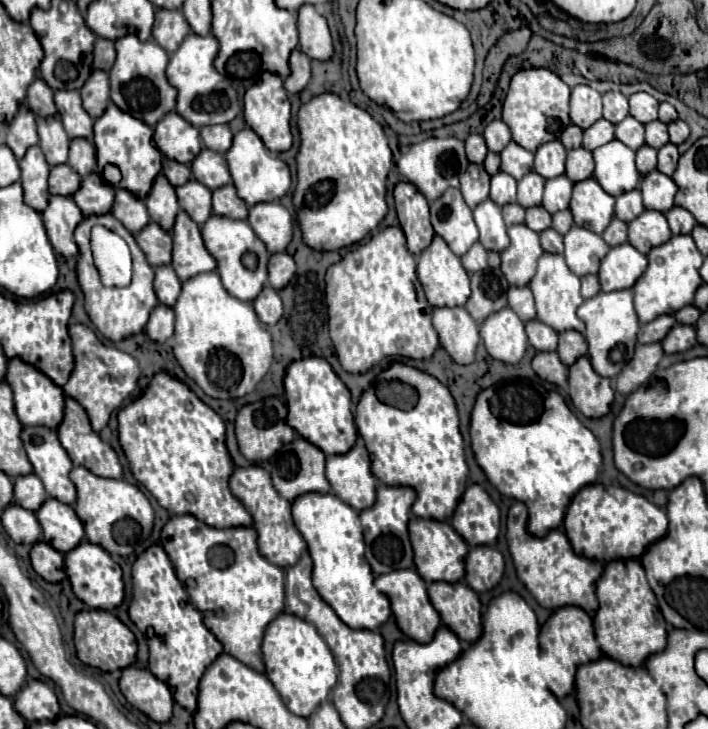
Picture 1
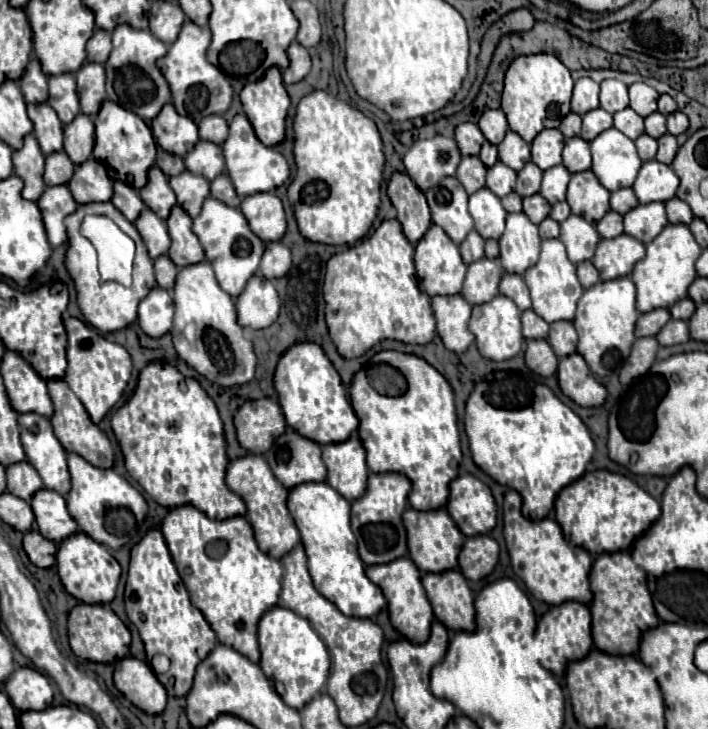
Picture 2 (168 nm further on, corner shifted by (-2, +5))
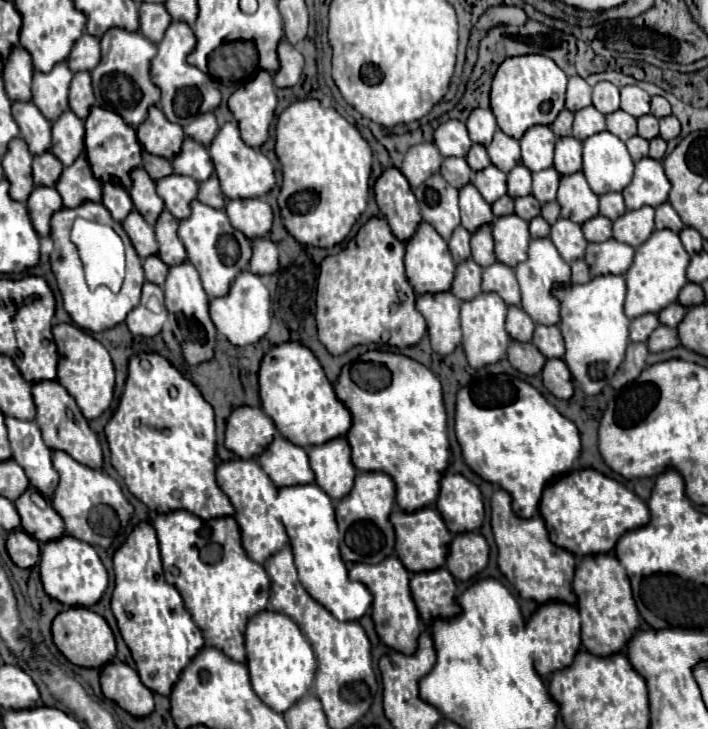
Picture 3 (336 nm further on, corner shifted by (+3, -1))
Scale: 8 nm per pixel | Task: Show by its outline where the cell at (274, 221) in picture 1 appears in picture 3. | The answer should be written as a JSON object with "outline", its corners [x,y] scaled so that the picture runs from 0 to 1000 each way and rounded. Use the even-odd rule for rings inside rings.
{"outline":[[[367,272],[353,274],[322,274],[319,294],[331,313],[336,313],[350,329],[376,324],[384,316],[384,285]]]}

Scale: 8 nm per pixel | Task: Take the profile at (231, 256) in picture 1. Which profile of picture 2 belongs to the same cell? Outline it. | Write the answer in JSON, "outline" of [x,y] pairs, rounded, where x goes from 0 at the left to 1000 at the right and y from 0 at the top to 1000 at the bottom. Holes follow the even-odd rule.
{"outline":[[[292,272],[287,277],[287,288],[278,299],[273,299],[273,318],[278,321],[287,343],[290,343],[290,354],[298,359],[306,387],[309,392],[315,392],[315,398],[321,403],[326,403],[329,409],[335,409],[349,384],[355,379],[363,376],[366,370],[366,359],[371,351],[371,332],[352,316],[346,296],[340,294],[338,285],[326,285],[304,272]]]}

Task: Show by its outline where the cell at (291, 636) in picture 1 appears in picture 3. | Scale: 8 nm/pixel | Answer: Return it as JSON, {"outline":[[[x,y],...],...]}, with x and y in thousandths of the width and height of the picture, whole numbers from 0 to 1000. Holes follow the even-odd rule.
{"outline":[[[373,837],[350,850],[347,900],[359,949],[387,977],[404,977],[404,971],[410,971],[438,949],[446,922],[444,894],[438,889],[438,881],[424,867],[421,856],[415,856],[415,850],[410,850],[404,842]]]}

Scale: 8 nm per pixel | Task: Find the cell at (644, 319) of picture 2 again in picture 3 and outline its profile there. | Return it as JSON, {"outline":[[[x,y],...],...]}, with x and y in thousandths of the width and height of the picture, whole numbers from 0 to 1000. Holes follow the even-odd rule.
{"outline":[[[910,431],[893,439],[890,444],[890,469],[912,469],[918,455],[932,447],[932,439],[927,431]]]}

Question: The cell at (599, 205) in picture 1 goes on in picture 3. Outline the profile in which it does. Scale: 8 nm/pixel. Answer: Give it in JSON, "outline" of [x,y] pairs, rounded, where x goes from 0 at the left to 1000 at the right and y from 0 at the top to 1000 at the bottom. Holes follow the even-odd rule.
{"outline":[[[822,236],[794,241],[788,258],[788,280],[794,285],[791,296],[814,307],[845,296],[845,269],[833,261]]]}

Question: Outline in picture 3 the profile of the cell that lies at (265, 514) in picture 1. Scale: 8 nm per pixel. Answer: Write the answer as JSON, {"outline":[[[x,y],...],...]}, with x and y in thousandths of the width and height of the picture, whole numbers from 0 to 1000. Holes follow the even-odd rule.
{"outline":[[[345,628],[311,634],[305,642],[305,661],[314,669],[314,675],[325,683],[333,700],[331,711],[339,719],[342,746],[347,760],[359,771],[373,774],[387,757],[395,757],[407,746],[407,733],[401,727],[401,719],[384,702],[384,689],[390,686],[393,669],[381,664],[381,656],[376,653],[376,647],[370,647],[370,642],[364,642],[362,631],[345,631]]]}

